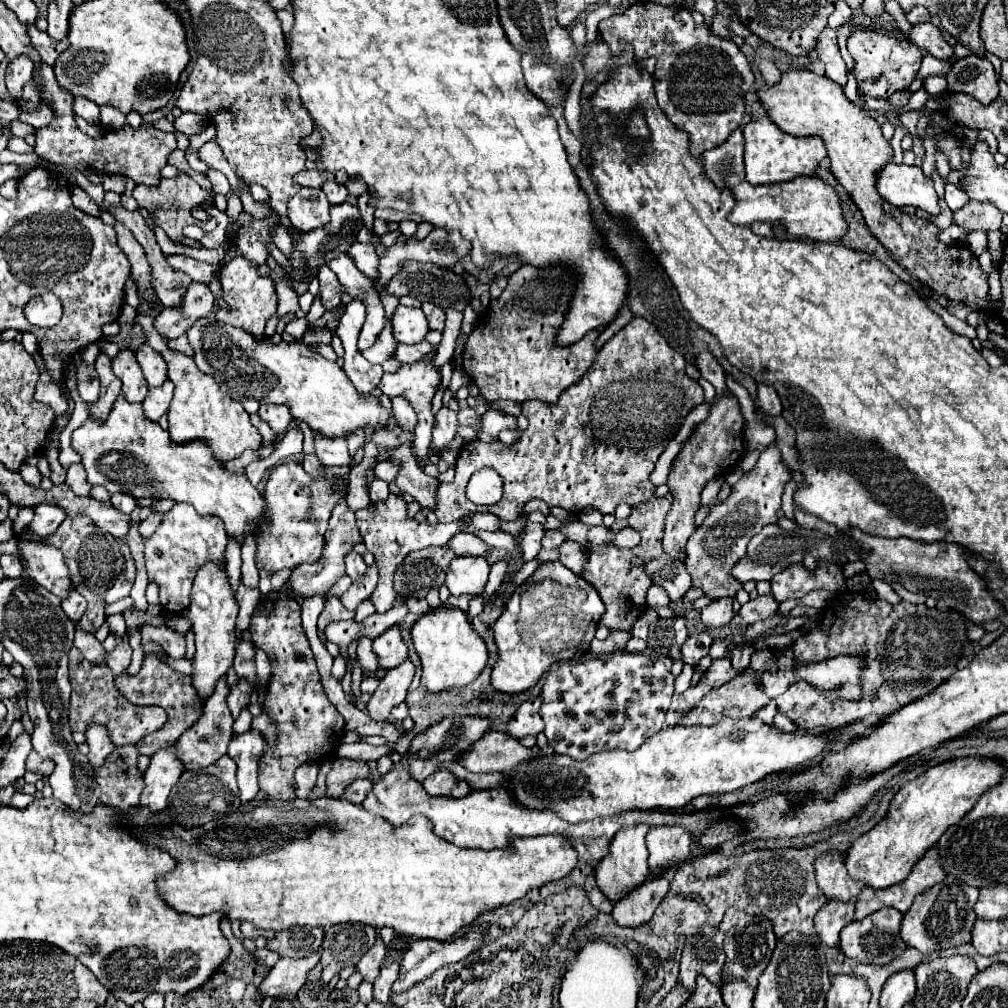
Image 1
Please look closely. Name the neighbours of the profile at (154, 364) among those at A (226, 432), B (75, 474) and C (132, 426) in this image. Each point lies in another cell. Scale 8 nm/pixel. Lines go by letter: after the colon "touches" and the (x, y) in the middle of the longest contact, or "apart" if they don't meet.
A: touches (162, 357)
B: apart
C: apart

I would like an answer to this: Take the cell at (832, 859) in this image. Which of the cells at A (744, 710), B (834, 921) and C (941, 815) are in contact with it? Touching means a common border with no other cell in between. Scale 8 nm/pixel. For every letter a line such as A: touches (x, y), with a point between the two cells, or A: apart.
A: apart
B: touches (841, 901)
C: touches (849, 875)

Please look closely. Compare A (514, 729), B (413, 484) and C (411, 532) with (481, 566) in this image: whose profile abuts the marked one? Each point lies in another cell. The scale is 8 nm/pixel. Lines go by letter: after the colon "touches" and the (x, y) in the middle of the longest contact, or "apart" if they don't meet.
A: apart
B: apart
C: apart

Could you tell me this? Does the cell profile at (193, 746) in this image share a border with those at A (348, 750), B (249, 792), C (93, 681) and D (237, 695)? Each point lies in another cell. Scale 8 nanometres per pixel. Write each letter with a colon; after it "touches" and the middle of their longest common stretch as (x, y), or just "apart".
A: apart
B: touches (229, 743)
C: apart
D: touches (227, 704)

